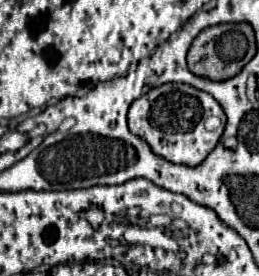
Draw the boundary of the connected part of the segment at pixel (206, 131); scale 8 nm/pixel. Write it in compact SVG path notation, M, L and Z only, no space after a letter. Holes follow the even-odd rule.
M163 84L159 88L151 88L129 108L129 130L143 138L157 156L163 156L175 164L201 164L219 142L223 126L225 114L217 100L189 84ZM211 118L217 120L217 128L209 128Z

